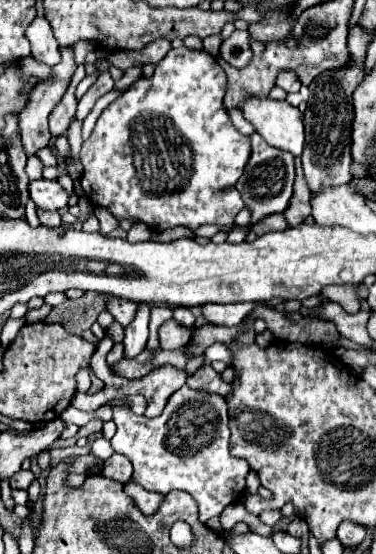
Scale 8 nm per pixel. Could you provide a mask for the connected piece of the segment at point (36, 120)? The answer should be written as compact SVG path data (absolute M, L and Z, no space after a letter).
M60 48L62 60L54 66L54 78L44 84L38 84L30 92L30 100L20 114L20 134L22 144L28 156L36 154L40 148L46 148L50 142L48 130L48 116L52 108L60 102L66 88L70 86L72 74L76 70L72 48Z

